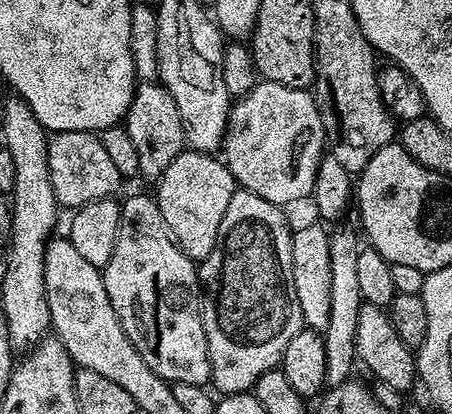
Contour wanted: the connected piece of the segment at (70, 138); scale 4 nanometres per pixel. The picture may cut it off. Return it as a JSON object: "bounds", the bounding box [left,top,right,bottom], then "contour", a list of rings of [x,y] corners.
{"bounds":[48,131,122,211],"contour":[[[66,131],[65,133],[52,133],[48,142],[48,162],[50,163],[50,183],[54,187],[57,206],[68,208],[68,211],[81,209],[86,203],[94,203],[103,197],[112,197],[115,189],[122,185],[122,178],[118,170],[102,148],[99,136],[95,132]]]}

